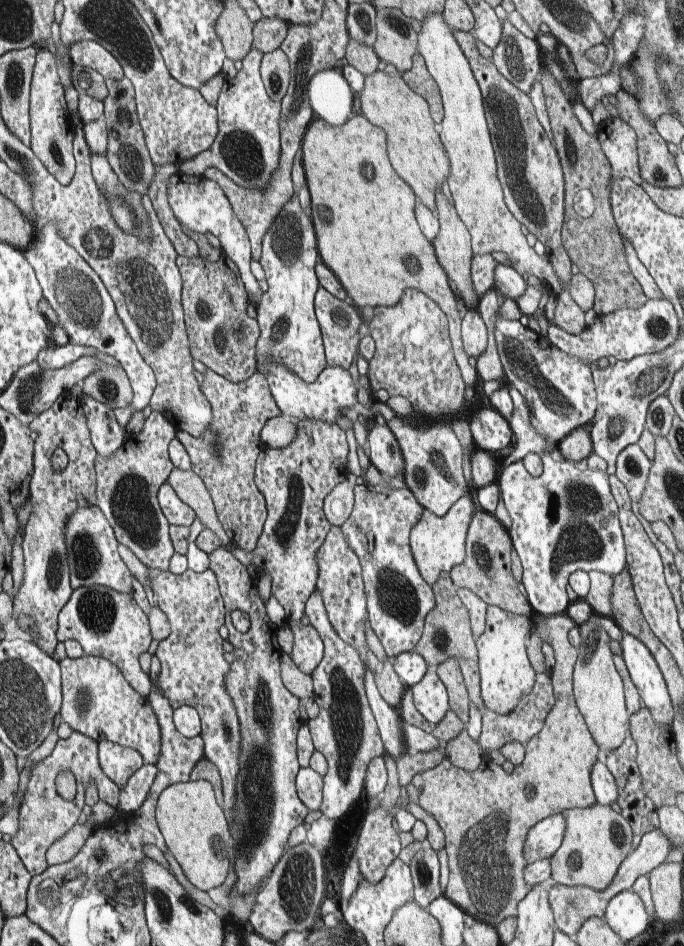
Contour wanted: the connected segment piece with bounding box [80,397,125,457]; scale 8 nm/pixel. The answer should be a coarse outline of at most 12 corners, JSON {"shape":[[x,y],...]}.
{"shape":[[81,397],[98,456],[111,457],[125,441],[113,408]]}

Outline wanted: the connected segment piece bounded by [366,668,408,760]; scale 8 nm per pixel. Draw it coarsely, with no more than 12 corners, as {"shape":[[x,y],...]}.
{"shape":[[370,668],[366,692],[379,722],[388,756],[399,760],[407,752],[404,721],[383,700]]}

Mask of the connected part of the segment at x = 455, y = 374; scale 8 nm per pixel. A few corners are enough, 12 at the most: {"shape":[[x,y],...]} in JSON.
{"shape":[[374,307],[371,390],[444,418],[464,402],[442,307]]}

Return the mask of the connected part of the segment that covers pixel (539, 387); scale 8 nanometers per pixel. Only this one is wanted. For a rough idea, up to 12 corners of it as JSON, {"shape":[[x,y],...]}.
{"shape":[[500,316],[505,383],[556,448],[597,409],[593,369]]}

